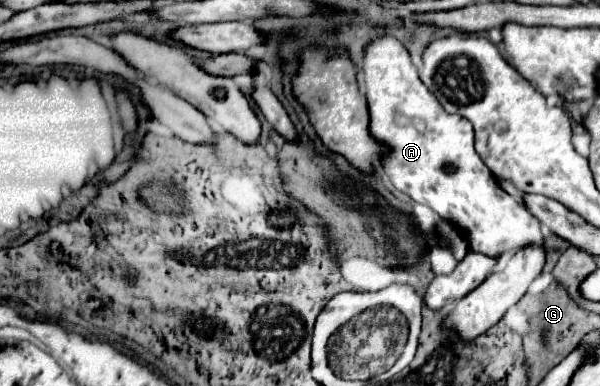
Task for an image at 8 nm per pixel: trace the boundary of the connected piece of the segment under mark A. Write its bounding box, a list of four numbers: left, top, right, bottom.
[361,35,543,257]

